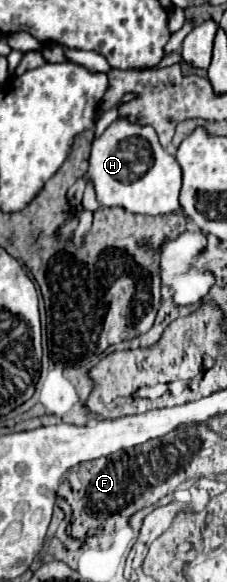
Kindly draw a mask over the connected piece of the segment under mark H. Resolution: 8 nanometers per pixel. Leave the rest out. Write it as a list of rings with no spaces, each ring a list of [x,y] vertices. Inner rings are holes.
[[[115,119],[107,131],[93,141],[87,175],[95,183],[97,201],[105,207],[123,207],[141,215],[167,215],[181,213],[179,189],[183,171],[171,151],[159,145],[157,133],[151,127],[133,125],[125,119]]]

